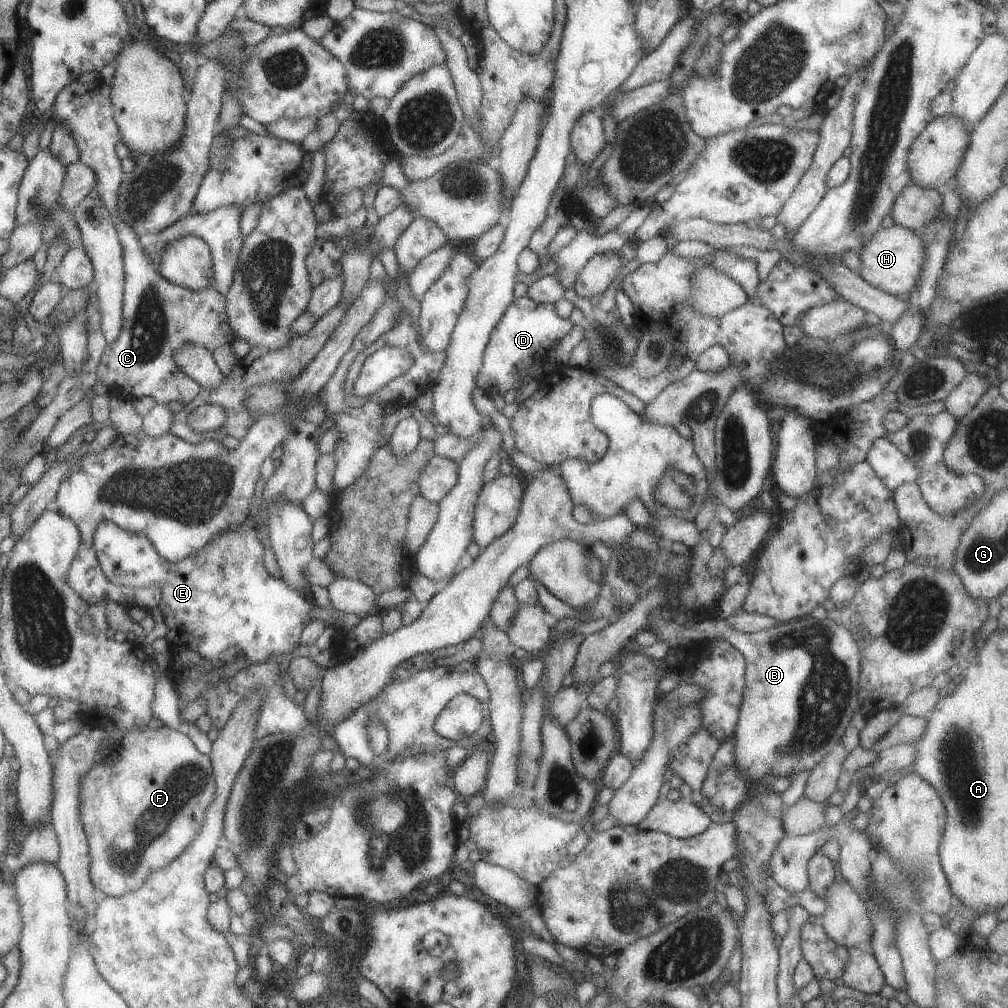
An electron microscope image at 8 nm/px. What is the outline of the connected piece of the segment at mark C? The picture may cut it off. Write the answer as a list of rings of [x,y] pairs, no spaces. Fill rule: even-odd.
[[[116,220],[114,227],[121,242],[122,267],[124,268],[121,326],[117,338],[112,343],[106,344],[100,354],[95,369],[96,382],[105,384],[108,393],[119,395],[123,400],[149,397],[157,404],[167,404],[171,401],[185,404],[197,396],[200,386],[178,369],[174,361],[174,353],[188,343],[206,348],[208,351],[224,344],[231,344],[235,336],[227,324],[224,296],[211,286],[203,290],[192,291],[165,280],[158,273],[155,264],[145,254],[144,242],[138,240],[126,224]]]

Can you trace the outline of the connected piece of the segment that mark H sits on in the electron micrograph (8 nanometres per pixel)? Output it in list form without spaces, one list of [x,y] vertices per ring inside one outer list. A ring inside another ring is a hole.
[[[894,224],[890,228],[879,228],[857,253],[861,261],[858,275],[865,282],[887,294],[906,298],[915,288],[920,277],[925,247],[915,231]]]

